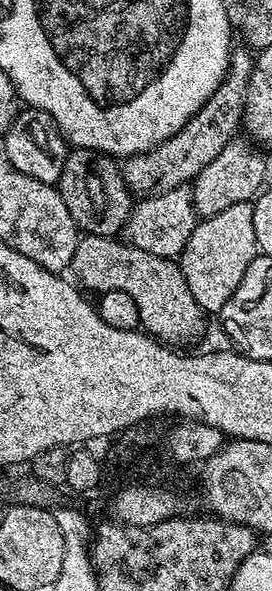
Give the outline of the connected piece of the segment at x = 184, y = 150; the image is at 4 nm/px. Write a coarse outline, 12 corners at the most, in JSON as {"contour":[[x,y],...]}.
{"contour":[[231,53],[180,132],[121,163],[135,199],[193,183],[244,126],[251,55]]}

